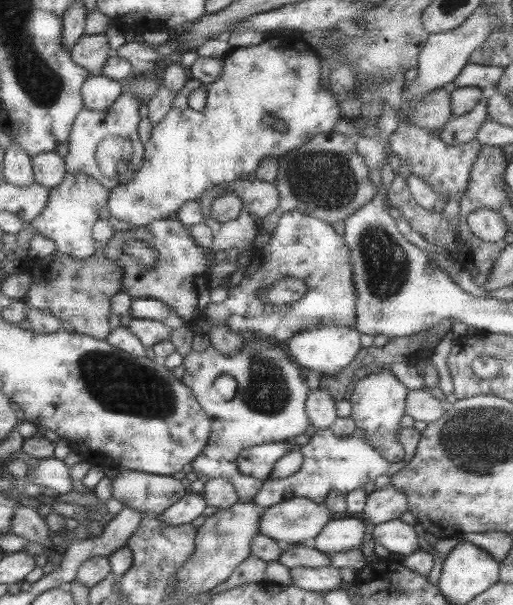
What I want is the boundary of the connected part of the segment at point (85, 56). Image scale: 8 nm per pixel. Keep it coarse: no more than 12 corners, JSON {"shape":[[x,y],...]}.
{"shape":[[105,34],[83,35],[68,52],[92,76],[110,57]]}

